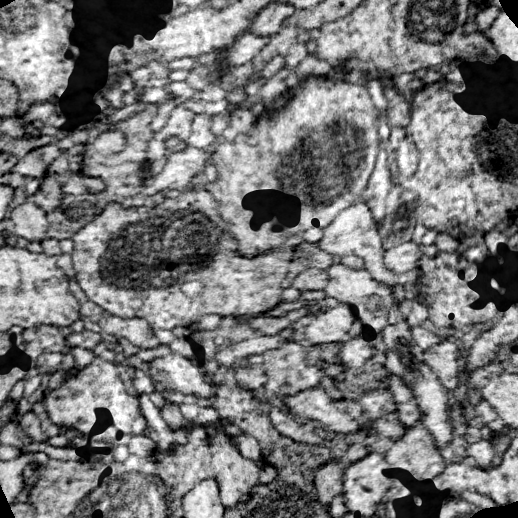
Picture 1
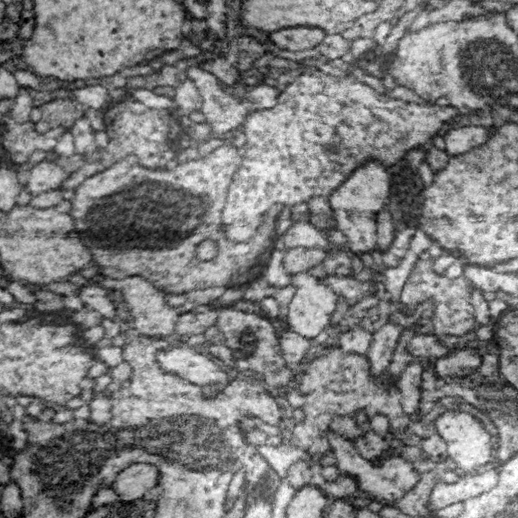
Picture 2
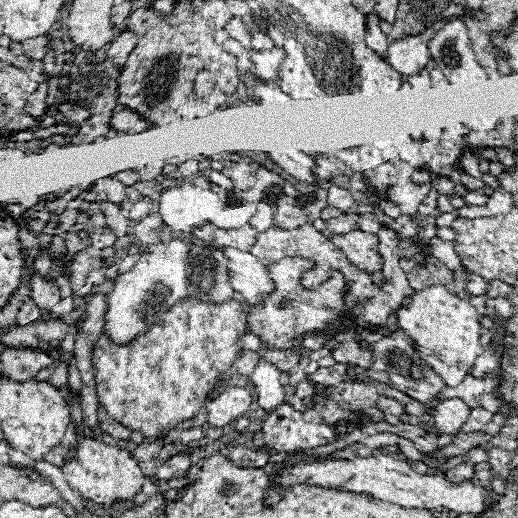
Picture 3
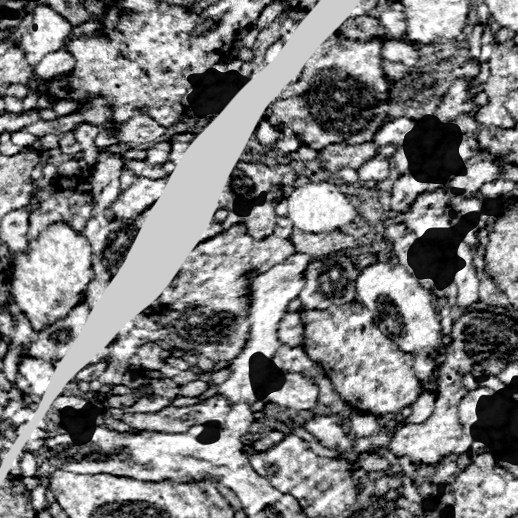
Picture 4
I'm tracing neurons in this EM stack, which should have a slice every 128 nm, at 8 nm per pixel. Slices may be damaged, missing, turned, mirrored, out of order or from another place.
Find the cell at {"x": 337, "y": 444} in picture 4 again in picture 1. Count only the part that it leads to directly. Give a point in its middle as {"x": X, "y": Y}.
{"x": 268, "y": 20}

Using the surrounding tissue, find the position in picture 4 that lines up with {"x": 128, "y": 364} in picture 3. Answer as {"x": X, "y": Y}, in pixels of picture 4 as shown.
{"x": 401, "y": 359}

